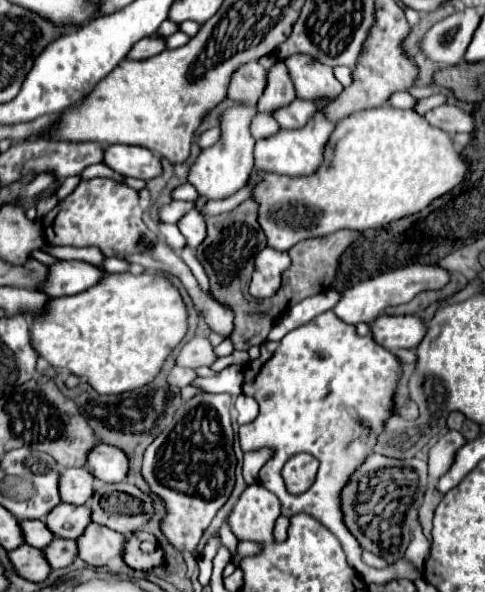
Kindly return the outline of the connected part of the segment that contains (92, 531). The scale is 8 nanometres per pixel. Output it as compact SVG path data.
M97 523L87 525L83 535L77 539L77 555L93 567L103 567L105 561L121 557L121 545L125 537L117 531L105 529Z

